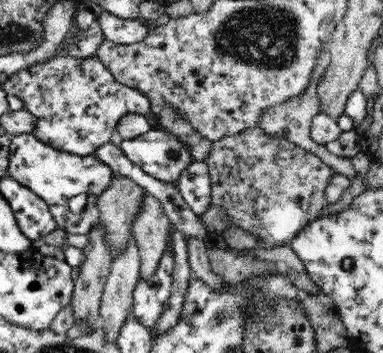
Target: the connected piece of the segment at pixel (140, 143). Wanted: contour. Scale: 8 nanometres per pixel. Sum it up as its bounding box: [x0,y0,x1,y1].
[119,129,193,187]

